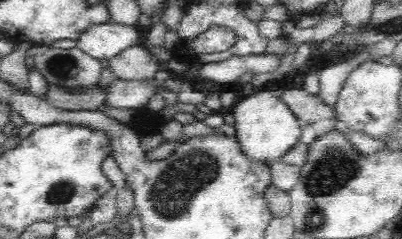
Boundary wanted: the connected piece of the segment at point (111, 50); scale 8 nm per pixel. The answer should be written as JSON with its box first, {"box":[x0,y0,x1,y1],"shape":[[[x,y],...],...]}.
{"box":[76,23,139,64],"shape":[[[105,23],[86,29],[76,39],[76,47],[84,54],[106,64],[125,48],[139,43],[139,40],[135,27]]]}

